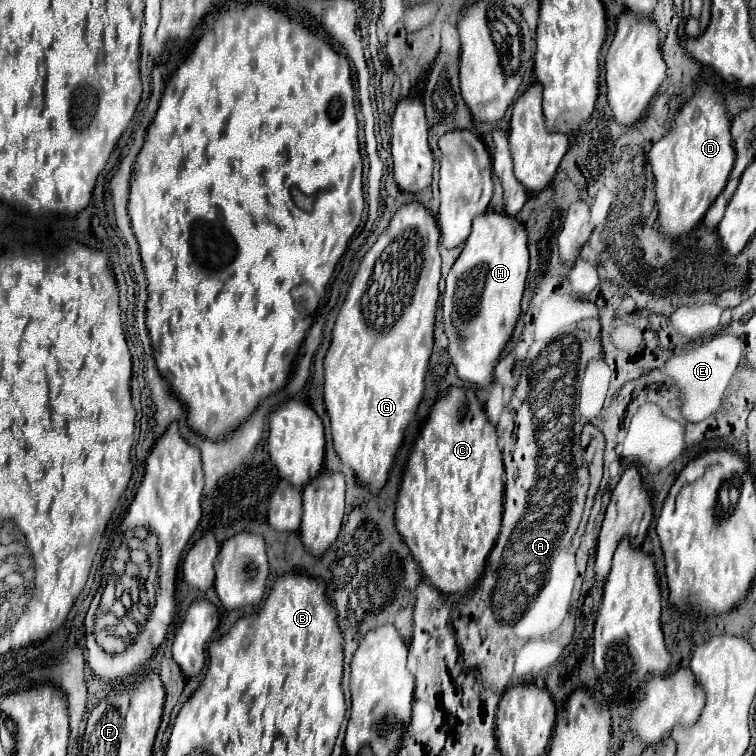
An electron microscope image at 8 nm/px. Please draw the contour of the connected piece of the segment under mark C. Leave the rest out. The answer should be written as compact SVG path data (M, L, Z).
M450 387L448 393L434 403L428 421L414 443L414 453L410 455L402 477L398 491L398 531L412 551L414 561L420 565L424 577L446 595L464 595L478 583L500 533L504 465L496 439L496 427L488 423L484 407L478 403L474 391L468 391L466 395L464 389Z

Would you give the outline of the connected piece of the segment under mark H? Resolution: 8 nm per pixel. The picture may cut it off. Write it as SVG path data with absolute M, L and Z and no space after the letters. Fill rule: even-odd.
M486 211L474 219L472 233L446 277L442 299L444 331L448 335L450 359L462 381L476 383L478 387L490 387L494 381L498 357L510 341L520 317L530 267L526 237L526 229L516 217ZM476 295L480 295L478 301Z

